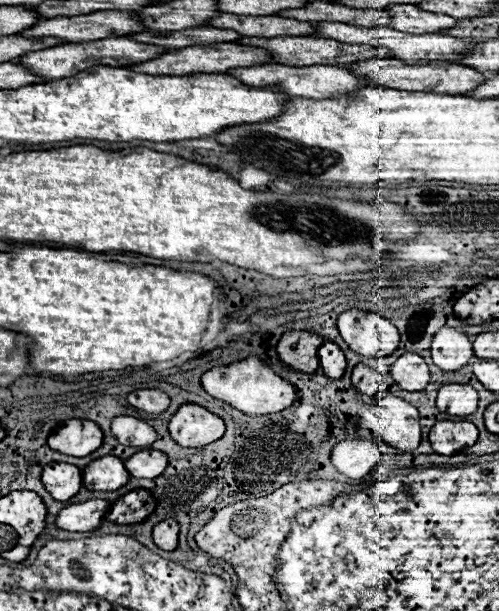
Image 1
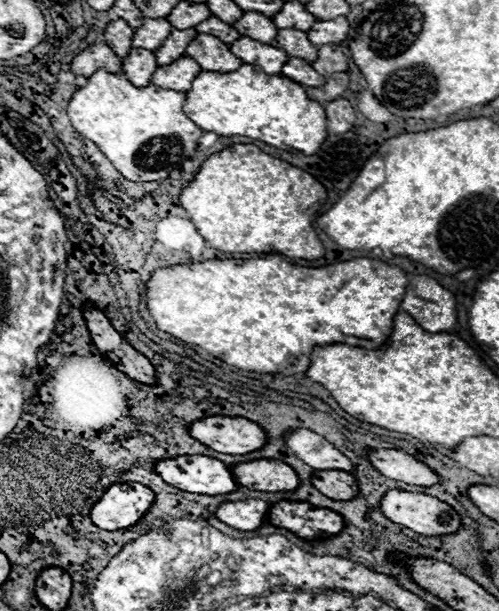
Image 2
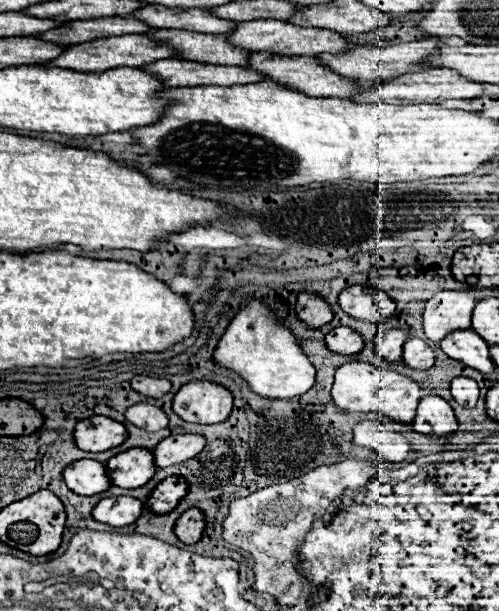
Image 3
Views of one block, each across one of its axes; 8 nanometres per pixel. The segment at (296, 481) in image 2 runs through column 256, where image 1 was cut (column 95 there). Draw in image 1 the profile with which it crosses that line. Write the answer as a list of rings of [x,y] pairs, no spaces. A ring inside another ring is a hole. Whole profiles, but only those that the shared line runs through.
[[[108,456],[98,458],[82,468],[82,486],[86,490],[98,490],[98,492],[112,492],[124,486],[130,480],[122,458]]]

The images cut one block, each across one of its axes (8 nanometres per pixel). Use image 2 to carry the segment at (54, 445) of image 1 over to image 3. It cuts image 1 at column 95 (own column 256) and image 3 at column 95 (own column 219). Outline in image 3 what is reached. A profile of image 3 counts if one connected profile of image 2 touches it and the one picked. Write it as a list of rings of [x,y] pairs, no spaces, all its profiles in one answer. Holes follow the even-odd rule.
[[[90,416],[76,424],[74,440],[80,450],[86,452],[104,452],[120,446],[128,438],[124,424],[108,416]]]

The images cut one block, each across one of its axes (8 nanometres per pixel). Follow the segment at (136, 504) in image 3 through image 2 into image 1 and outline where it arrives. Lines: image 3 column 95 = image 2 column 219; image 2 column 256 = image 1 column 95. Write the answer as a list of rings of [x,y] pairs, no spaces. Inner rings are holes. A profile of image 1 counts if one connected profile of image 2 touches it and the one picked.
[[[88,500],[62,508],[56,516],[56,526],[68,532],[90,532],[104,522],[104,512],[108,512],[110,502],[106,500]]]

